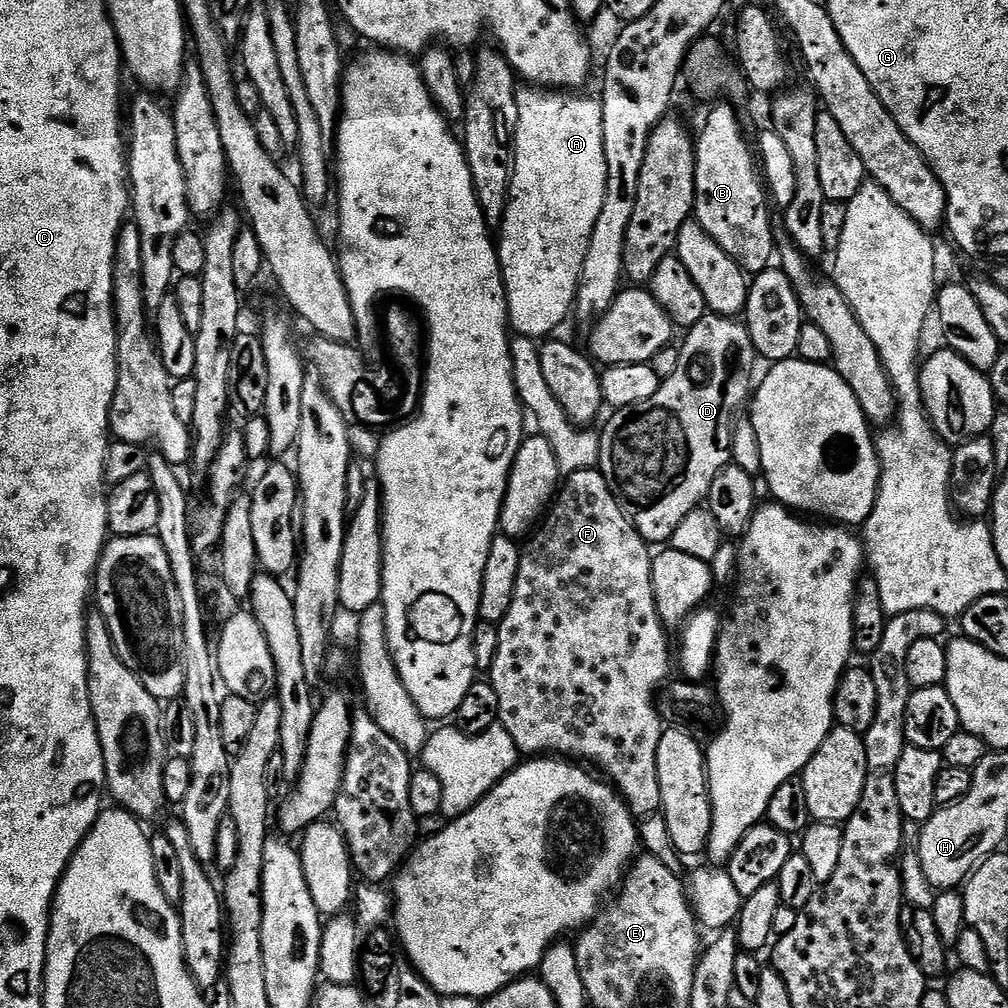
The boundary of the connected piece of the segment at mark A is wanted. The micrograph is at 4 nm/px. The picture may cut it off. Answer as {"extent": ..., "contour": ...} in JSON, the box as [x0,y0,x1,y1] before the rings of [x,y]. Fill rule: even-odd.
{"extent":[498,90,608,338],"contour":[[[532,90],[529,94],[528,100],[526,96],[526,103],[521,107],[519,118],[518,118],[518,130],[516,131],[516,162],[512,168],[512,195],[508,197],[508,209],[504,212],[502,217],[502,225],[504,224],[504,230],[501,232],[500,236],[498,234],[498,251],[500,254],[500,267],[504,273],[504,286],[508,290],[508,317],[510,319],[511,327],[514,329],[515,335],[517,337],[533,337],[548,338],[553,335],[552,332],[555,328],[560,328],[564,324],[564,319],[568,315],[573,315],[574,309],[576,307],[577,299],[580,295],[580,286],[584,279],[584,263],[586,262],[586,256],[588,254],[588,247],[590,246],[590,240],[594,234],[594,228],[596,223],[600,221],[600,215],[602,214],[602,208],[606,202],[606,192],[608,190],[608,162],[606,160],[606,146],[604,145],[604,106],[599,99],[591,100],[588,96],[580,96],[584,94],[577,94],[572,90]]]}

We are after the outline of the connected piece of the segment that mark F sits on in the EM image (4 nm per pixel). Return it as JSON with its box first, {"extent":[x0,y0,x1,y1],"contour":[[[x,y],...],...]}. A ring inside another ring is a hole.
{"extent":[490,468,686,877],"contour":[[[596,468],[578,470],[577,473],[569,475],[563,481],[550,511],[547,513],[546,519],[548,518],[548,521],[544,520],[535,535],[527,541],[527,543],[529,542],[528,548],[526,544],[520,557],[520,574],[516,583],[514,602],[510,606],[506,618],[498,625],[500,636],[498,635],[496,655],[490,664],[492,667],[490,682],[498,694],[499,723],[512,735],[521,753],[532,758],[555,754],[557,757],[571,758],[576,762],[587,762],[589,765],[597,764],[601,768],[601,770],[599,769],[601,773],[608,772],[604,773],[607,779],[627,801],[633,815],[637,818],[642,844],[647,855],[658,857],[674,875],[683,877],[686,860],[674,846],[674,838],[670,838],[670,826],[666,824],[666,814],[662,806],[662,790],[658,780],[658,750],[664,737],[666,724],[665,721],[660,721],[660,712],[656,709],[656,691],[659,690],[660,683],[667,678],[668,671],[672,668],[672,652],[668,649],[668,636],[664,633],[666,625],[657,608],[655,588],[652,585],[654,552],[648,541],[644,539],[644,535],[637,530],[635,519],[629,513],[628,516],[624,513],[625,505],[622,503],[621,497],[614,491],[609,477],[605,476]]]}

